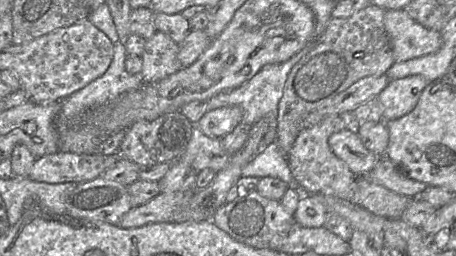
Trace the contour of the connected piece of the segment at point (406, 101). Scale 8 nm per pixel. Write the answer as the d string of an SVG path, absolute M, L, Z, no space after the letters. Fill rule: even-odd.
M422 75L391 80L377 96L383 109L382 121L387 123L410 113L428 83Z

